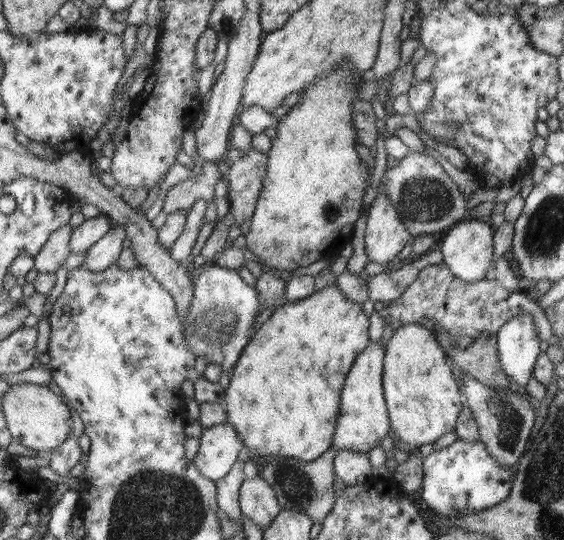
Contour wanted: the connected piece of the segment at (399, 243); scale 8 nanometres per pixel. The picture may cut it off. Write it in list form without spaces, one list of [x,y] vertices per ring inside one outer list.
[[[381,180],[375,200],[367,212],[364,240],[370,261],[391,266],[398,258],[396,255],[408,244],[412,235],[387,198]]]

